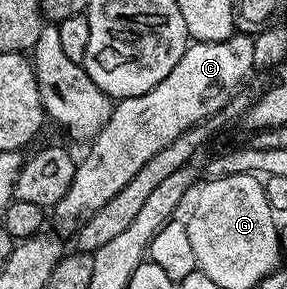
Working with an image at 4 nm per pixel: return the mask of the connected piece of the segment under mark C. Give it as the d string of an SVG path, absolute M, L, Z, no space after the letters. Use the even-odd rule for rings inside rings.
M235 34L224 42L191 43L180 58L180 62L176 62L176 66L168 74L168 78L164 78L164 82L160 82L144 94L117 101L113 105L108 122L97 129L98 137L95 138L94 145L87 150L86 157L80 160L74 175L74 184L68 190L68 194L64 194L62 201L56 205L56 212L59 212L64 219L75 219L74 221L77 221L83 214L94 212L95 209L104 206L120 190L124 190L124 186L132 182L136 170L140 170L140 166L144 166L148 158L160 154L164 146L172 146L172 142L176 142L176 138L180 138L180 134L184 134L189 128L209 121L210 115L213 117L221 113L235 93L239 91L237 88L241 86L242 79L249 72L255 71L252 62L253 45L254 36L250 34L248 36Z

